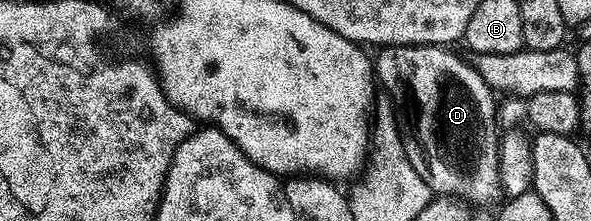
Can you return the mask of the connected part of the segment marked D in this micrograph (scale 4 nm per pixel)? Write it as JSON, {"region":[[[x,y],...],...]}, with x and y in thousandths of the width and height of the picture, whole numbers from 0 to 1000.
{"region":[[[751,204],[653,213],[641,244],[633,267],[633,357],[641,389],[645,376],[646,412],[663,443],[680,656],[707,796],[738,882],[783,891],[800,923],[812,919],[805,928],[838,923],[849,882],[843,801],[843,466],[832,398],[816,367],[804,299],[794,271],[790,285],[777,267],[765,222]]]}

